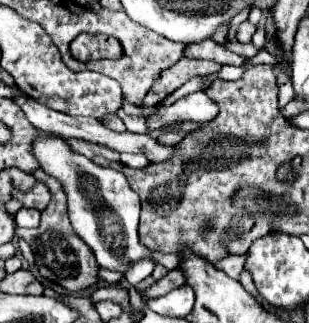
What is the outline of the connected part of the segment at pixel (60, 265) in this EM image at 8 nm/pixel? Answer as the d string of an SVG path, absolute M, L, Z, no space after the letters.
M36 171L34 177L50 187L54 199L44 209L40 227L36 227L36 229L16 229L16 235L32 247L34 257L36 257L36 267L38 267L40 275L44 279L64 287L66 291L82 291L82 289L88 289L88 287L100 283L100 275L98 275L100 265L98 265L92 249L74 233L74 229L70 225L68 209L66 209L66 195L64 195L60 183L54 177L46 175L44 171Z

